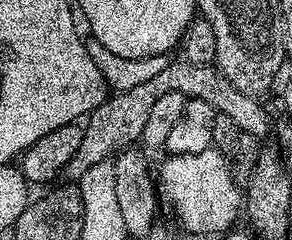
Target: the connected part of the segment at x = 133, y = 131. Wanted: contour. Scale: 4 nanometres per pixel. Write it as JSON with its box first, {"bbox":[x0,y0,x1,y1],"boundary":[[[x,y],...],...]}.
{"bbox":[64,58,266,182],"boundary":[[[185,58],[171,59],[164,67],[159,68],[158,72],[148,82],[143,82],[140,86],[135,86],[133,90],[124,90],[123,92],[114,92],[95,112],[85,117],[84,127],[82,128],[82,137],[80,138],[80,147],[76,149],[76,154],[72,154],[72,162],[68,162],[64,176],[67,181],[77,182],[82,179],[84,173],[92,170],[92,166],[96,166],[96,162],[104,162],[111,159],[115,154],[129,149],[133,142],[141,141],[142,131],[144,130],[144,121],[148,119],[152,106],[158,101],[163,94],[172,94],[179,92],[184,94],[187,100],[199,100],[200,102],[208,102],[208,106],[212,106],[217,114],[228,114],[228,118],[232,118],[232,122],[236,122],[239,132],[247,132],[253,136],[262,138],[266,132],[266,112],[262,109],[263,101],[261,99],[244,94],[240,90],[236,90],[236,86],[232,86],[232,82],[228,82],[228,78],[224,78],[224,74],[214,64],[193,64]]]}

